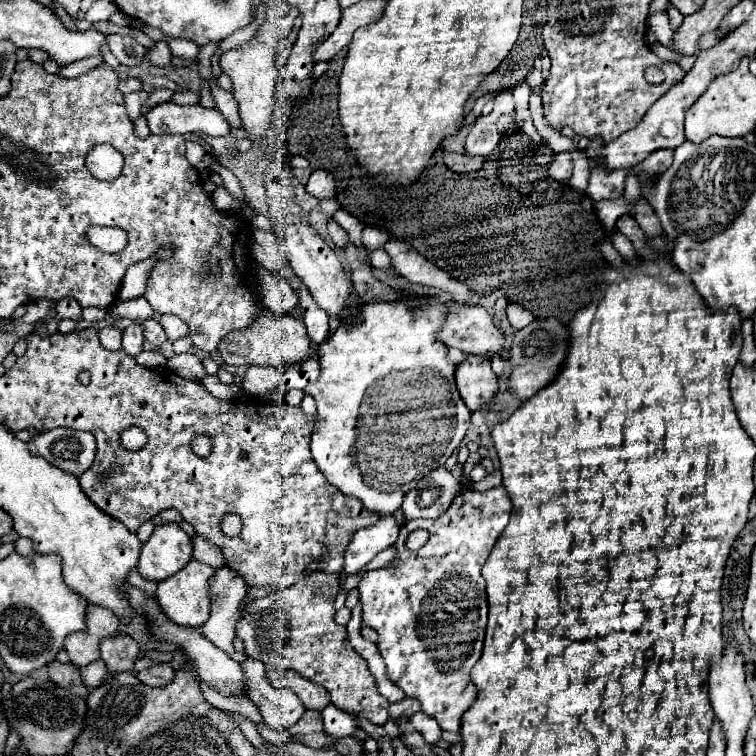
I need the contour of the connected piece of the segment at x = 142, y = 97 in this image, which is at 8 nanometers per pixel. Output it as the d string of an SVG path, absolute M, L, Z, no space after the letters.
M136 91L126 97L126 105L128 105L128 113L132 121L136 121L142 115L142 105L146 103L146 99L148 99L146 91Z

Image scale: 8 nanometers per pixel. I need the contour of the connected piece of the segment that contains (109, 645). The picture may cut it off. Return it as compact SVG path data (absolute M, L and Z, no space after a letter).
M116 633L100 641L100 657L112 673L132 671L132 663L138 659L138 653L138 643L124 633Z

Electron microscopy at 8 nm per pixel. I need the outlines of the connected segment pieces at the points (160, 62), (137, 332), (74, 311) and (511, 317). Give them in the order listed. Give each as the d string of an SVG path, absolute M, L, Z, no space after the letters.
M156 41L154 47L148 49L146 59L154 67L168 67L168 65L172 65L172 51L170 51L170 47L168 47L166 41Z
M132 323L124 335L122 335L122 349L130 355L136 357L142 351L142 343L144 343L144 335L142 335L142 325L140 323Z
M64 297L56 303L56 319L80 319L82 317L82 307L74 297Z
M508 303L507 317L513 328L520 330L534 321L534 315L517 303Z

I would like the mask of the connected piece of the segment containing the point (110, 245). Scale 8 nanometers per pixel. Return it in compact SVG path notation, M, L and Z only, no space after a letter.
M90 227L88 237L102 251L122 251L126 247L126 235L120 227Z

